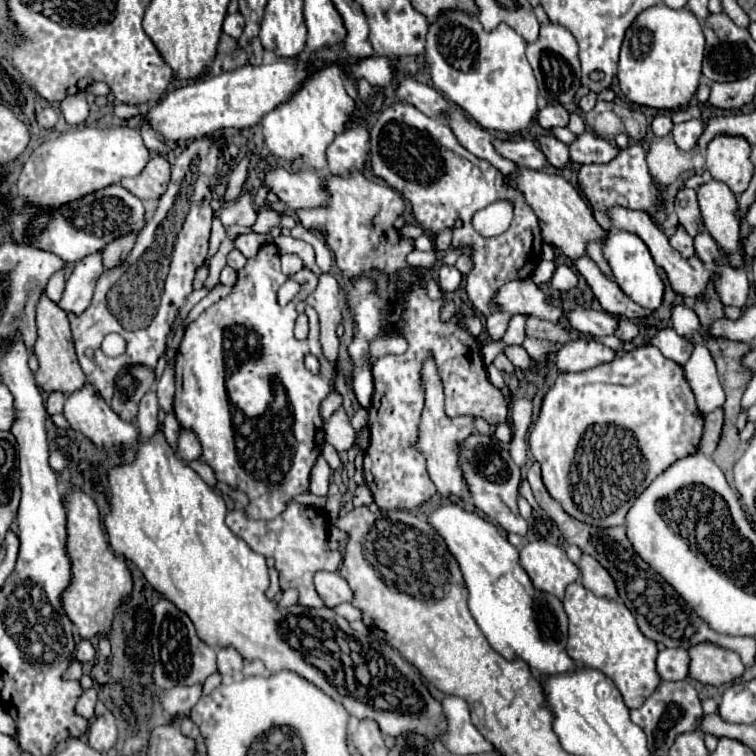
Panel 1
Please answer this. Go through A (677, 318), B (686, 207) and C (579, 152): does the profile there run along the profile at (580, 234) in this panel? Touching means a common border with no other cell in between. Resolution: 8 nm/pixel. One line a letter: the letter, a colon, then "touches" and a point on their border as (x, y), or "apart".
A: apart
B: apart
C: apart

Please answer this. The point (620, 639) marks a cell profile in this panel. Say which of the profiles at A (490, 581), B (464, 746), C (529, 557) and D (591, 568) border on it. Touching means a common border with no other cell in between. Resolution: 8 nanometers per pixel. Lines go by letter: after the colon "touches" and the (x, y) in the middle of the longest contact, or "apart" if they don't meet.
A: touches (567, 635)
B: apart
C: touches (566, 588)
D: touches (596, 594)

